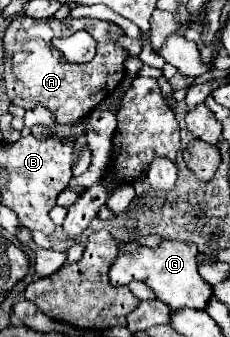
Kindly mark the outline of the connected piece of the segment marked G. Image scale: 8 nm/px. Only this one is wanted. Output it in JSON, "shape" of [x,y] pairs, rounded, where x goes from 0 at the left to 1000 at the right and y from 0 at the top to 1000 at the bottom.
{"shape":[[[704,715],[687,739],[643,739],[635,727],[548,721],[522,745],[504,780],[478,804],[487,846],[557,846],[565,834],[626,834],[652,858],[670,858],[678,881],[713,899],[730,893],[757,917],[896,917],[922,881],[922,846],[878,828],[861,810],[861,739],[835,721],[783,715]]]}

